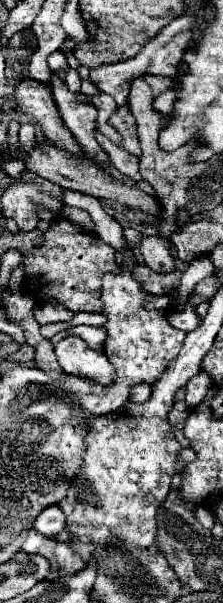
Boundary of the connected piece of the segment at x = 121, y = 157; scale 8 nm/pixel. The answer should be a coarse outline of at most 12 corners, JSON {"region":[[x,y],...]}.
{"region":[[100,132],[96,140],[122,176],[142,180],[138,158],[112,144]]}

